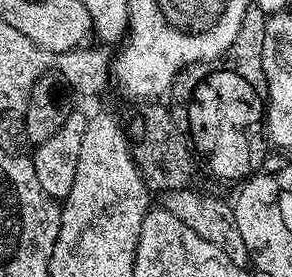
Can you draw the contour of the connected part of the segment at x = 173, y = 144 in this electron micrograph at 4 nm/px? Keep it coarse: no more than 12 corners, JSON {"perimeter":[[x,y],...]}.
{"perimeter":[[170,109],[125,122],[148,191],[192,185],[193,151]]}

